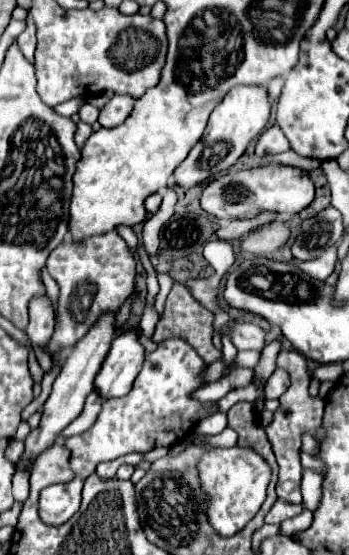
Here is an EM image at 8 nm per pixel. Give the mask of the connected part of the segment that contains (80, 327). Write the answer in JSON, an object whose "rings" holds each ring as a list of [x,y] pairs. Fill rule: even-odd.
{"rings":[[[113,230],[99,238],[91,238],[87,246],[75,246],[71,240],[61,242],[47,258],[47,270],[61,286],[59,294],[59,324],[51,336],[49,352],[73,346],[83,338],[97,316],[105,310],[119,310],[123,302],[133,294],[135,284],[135,258],[125,240]]]}

